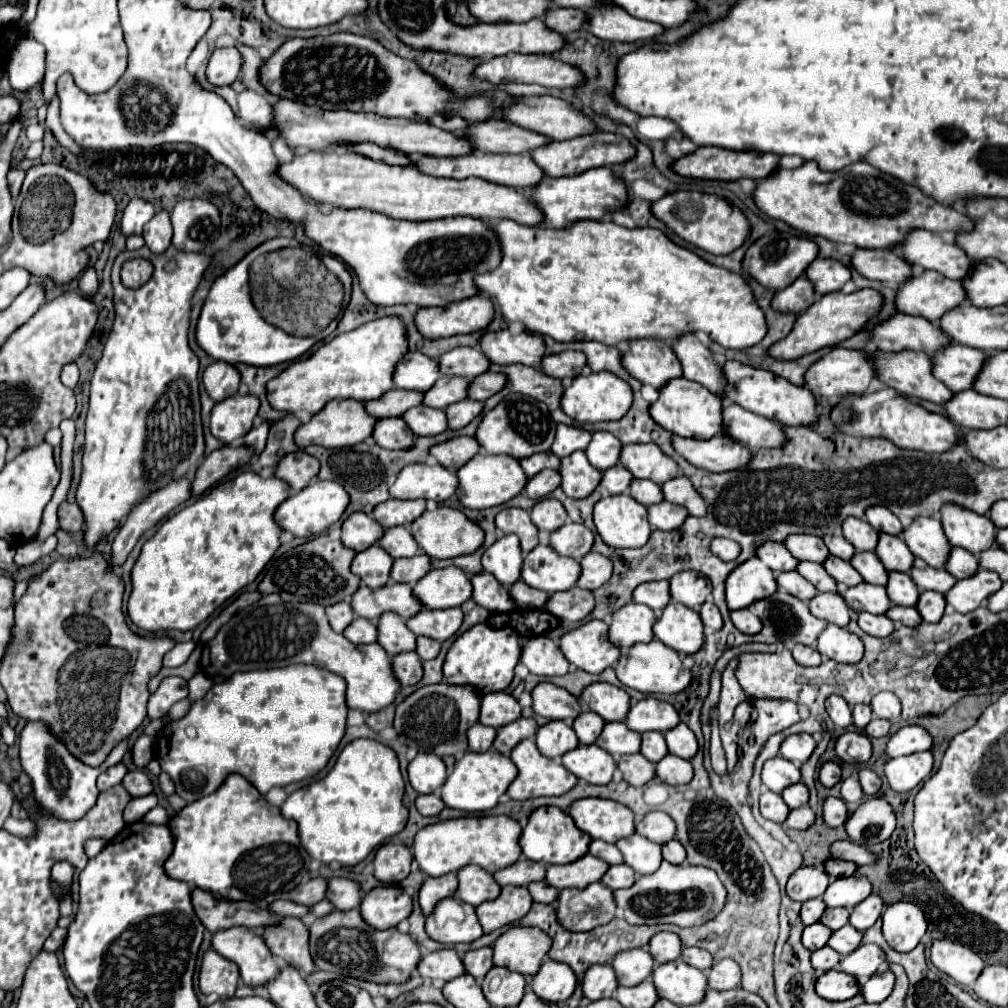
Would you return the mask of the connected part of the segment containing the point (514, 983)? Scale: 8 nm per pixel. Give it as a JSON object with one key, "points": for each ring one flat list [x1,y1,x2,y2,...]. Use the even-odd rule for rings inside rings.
{"points":[[493,967,483,979,481,987,483,987,485,999,493,1007,515,1007,519,1005,525,993,525,977,505,967]]}

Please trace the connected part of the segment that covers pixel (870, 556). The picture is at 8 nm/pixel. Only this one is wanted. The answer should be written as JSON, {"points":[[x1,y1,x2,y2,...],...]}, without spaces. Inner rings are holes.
{"points":[[857,551,851,561,853,569,867,581,873,585,885,585,887,581,887,571,883,569,883,565,879,565,879,559,875,557,873,551]]}

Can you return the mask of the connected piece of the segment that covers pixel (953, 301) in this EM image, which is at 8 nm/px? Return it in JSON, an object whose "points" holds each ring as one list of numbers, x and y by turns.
{"points":[[921,271,911,275,895,295,895,307,899,313,925,317,937,321,943,311,953,309,965,301,961,281,953,281,935,271]]}

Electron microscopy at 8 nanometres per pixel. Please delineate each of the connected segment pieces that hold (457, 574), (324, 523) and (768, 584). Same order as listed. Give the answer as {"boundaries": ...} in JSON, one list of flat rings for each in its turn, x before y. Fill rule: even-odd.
{"boundaries":[[[459,567,431,569,413,587,413,595,427,609,459,607,471,597,471,581]],[[313,481,299,493,289,495,275,511,275,521,281,525,283,531,293,533,295,537,315,537,323,533,327,527,331,527,345,511,349,503,349,497,345,489,337,481]],[[755,557,737,565,725,581,725,599,729,609,743,609,751,605,751,601,757,601,757,597,767,597,775,591,777,585,773,571]]]}

